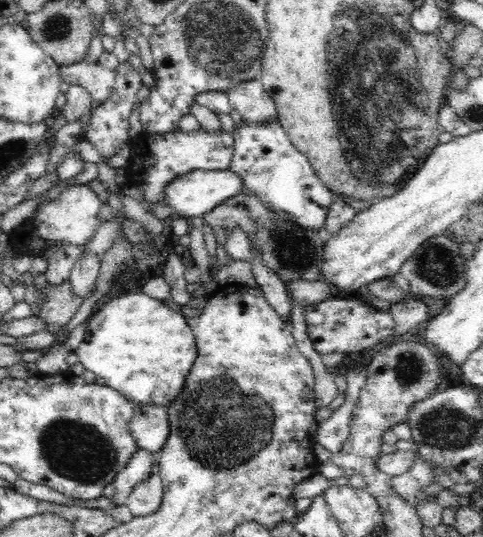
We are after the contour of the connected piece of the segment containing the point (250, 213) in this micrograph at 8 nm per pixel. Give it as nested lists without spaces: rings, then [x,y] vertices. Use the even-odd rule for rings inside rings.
[[[238,193],[223,200],[217,207],[210,209],[203,216],[212,231],[225,228],[226,234],[238,226],[246,232],[250,248],[262,249],[262,259],[266,265],[278,273],[284,281],[284,286],[294,279],[320,281],[323,257],[323,246],[330,238],[330,233],[325,228],[322,230],[304,230],[297,224],[287,219],[287,214],[282,210],[268,210],[268,207],[256,196]]]

